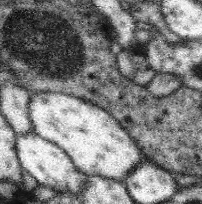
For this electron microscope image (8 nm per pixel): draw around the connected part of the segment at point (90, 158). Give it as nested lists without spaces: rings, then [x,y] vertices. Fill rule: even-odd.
[[[67,93],[31,94],[29,117],[33,131],[67,153],[75,168],[86,175],[105,176],[123,182],[126,175],[146,160],[129,132],[105,109]]]

